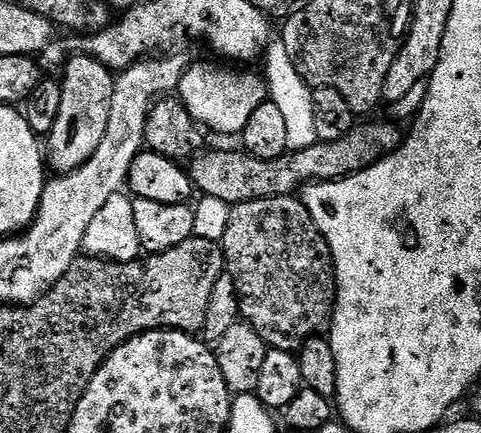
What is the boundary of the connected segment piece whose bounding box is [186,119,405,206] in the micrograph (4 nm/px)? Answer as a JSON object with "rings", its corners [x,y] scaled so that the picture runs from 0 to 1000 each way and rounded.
{"rings":[[[773,277],[742,284],[721,309],[701,323],[669,323],[653,337],[636,337],[617,351],[601,349],[578,363],[576,370],[547,370],[528,365],[518,351],[493,346],[493,351],[432,351],[418,349],[399,363],[389,381],[391,409],[399,416],[399,432],[410,446],[435,453],[457,471],[480,476],[503,467],[528,467],[545,457],[570,457],[572,453],[603,453],[622,446],[636,425],[653,425],[669,416],[717,416],[723,406],[744,402],[769,383],[778,383],[794,365],[819,356],[827,337],[838,328],[842,307],[832,305],[834,289],[807,277]]]}

